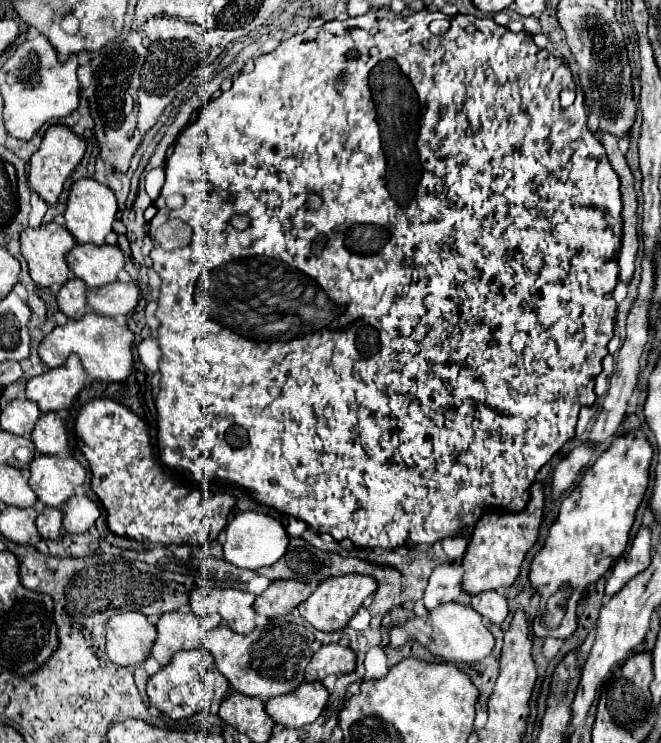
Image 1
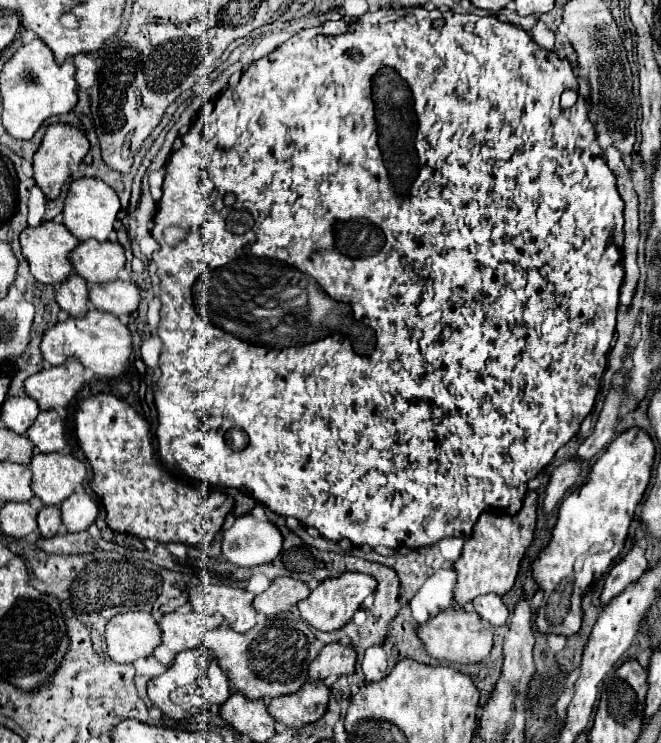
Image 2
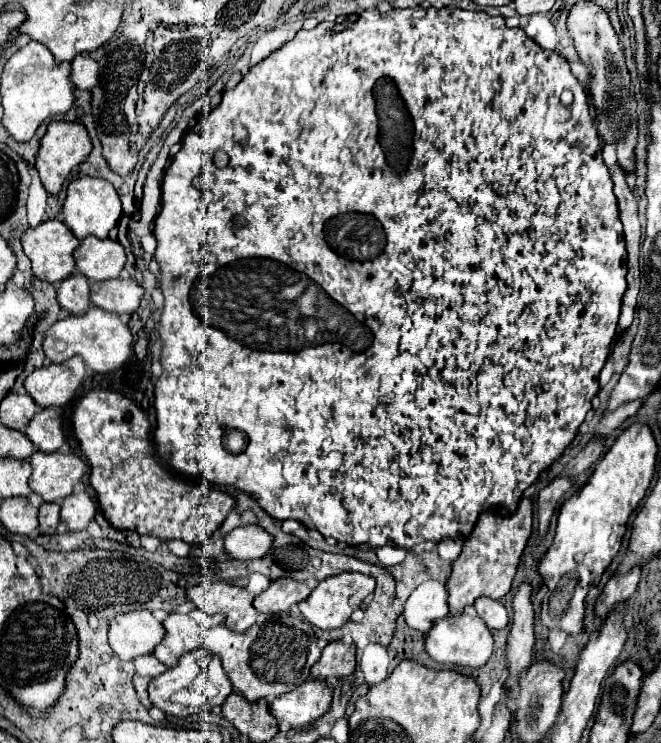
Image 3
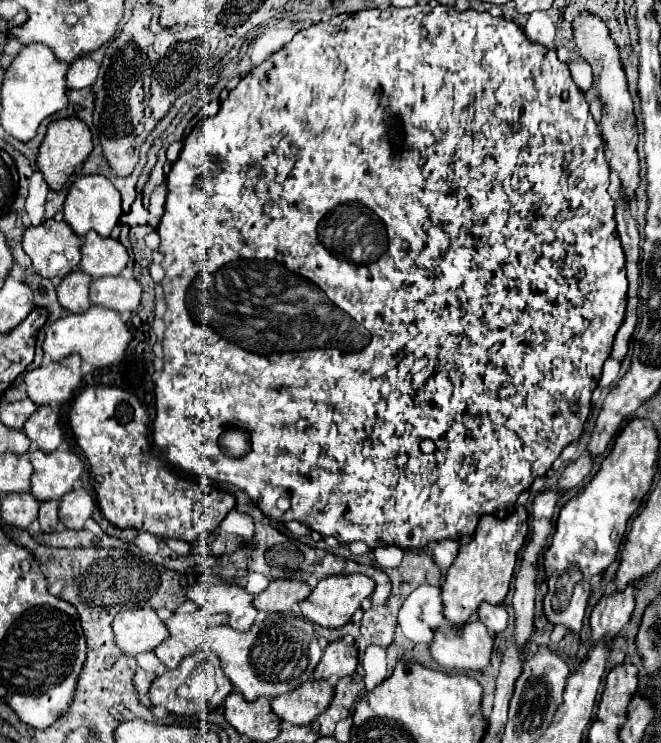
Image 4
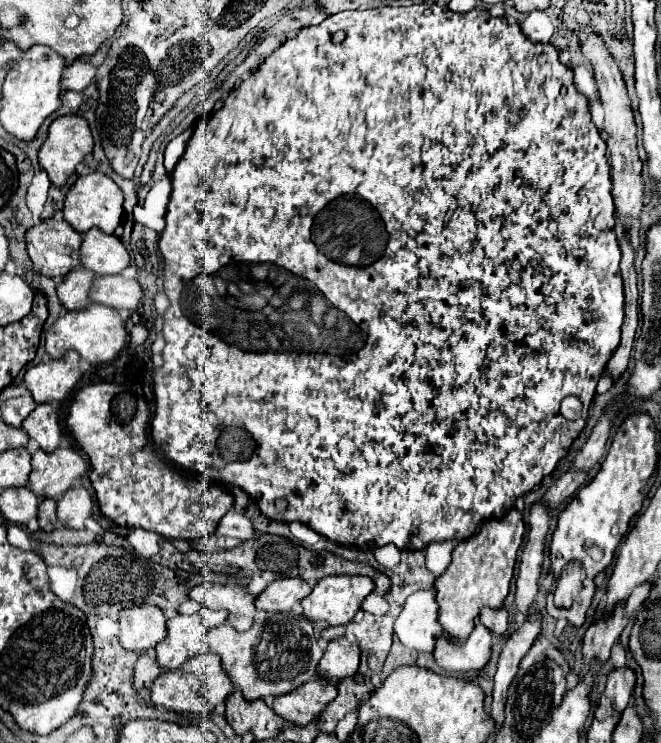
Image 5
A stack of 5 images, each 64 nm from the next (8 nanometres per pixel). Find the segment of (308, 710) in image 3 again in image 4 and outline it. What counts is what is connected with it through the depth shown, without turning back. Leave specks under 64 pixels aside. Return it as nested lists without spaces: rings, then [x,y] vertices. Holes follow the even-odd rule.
[[[308,680],[300,688],[286,692],[284,696],[276,696],[272,700],[272,712],[284,722],[308,726],[330,706],[332,698],[334,688],[328,682]]]

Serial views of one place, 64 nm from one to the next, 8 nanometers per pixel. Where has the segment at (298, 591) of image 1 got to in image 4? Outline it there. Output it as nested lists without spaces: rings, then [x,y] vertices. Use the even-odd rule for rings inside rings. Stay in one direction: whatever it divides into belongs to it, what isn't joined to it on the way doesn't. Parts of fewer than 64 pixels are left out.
[[[288,578],[272,580],[270,586],[254,598],[254,608],[266,612],[284,612],[290,610],[292,604],[308,598],[310,592],[312,588],[304,580],[288,580]]]

